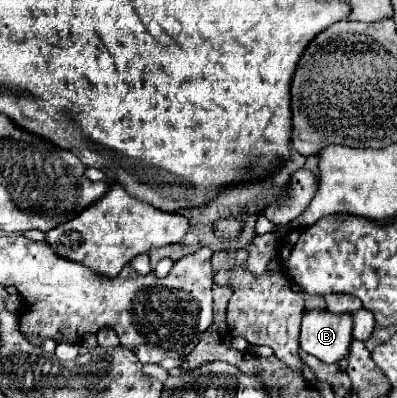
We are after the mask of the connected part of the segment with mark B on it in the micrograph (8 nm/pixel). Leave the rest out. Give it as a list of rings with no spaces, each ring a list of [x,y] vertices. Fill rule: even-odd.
[[[312,309],[304,313],[302,319],[302,333],[300,333],[300,349],[308,355],[324,363],[338,363],[342,357],[348,355],[348,343],[352,341],[352,315],[350,313],[330,313]]]

